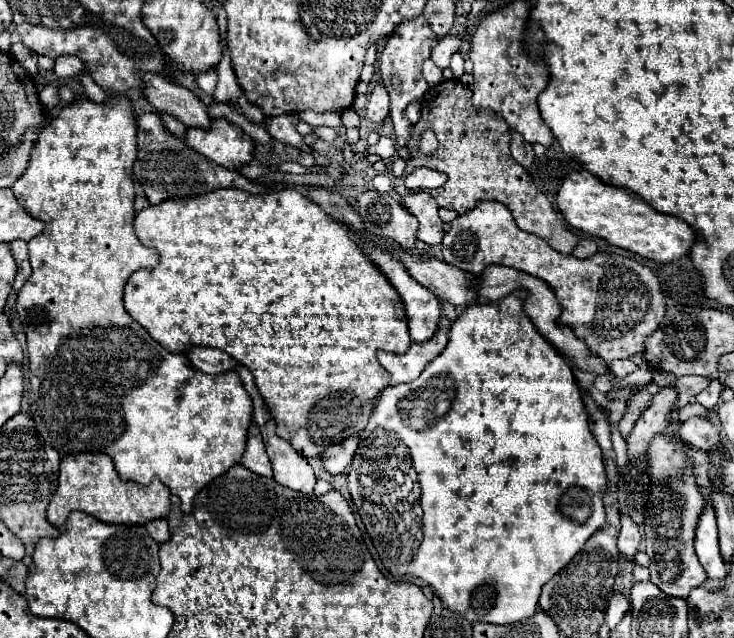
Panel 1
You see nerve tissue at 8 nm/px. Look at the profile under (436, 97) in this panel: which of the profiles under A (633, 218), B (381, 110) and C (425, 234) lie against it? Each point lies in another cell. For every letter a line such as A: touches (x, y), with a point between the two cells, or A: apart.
A: touches (561, 213)
B: apart
C: touches (434, 199)

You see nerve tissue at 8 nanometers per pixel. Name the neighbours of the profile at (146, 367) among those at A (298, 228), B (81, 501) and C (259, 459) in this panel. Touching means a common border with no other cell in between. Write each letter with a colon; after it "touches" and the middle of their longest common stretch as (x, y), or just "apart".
A: touches (126, 283)
B: touches (107, 457)
C: touches (246, 443)

